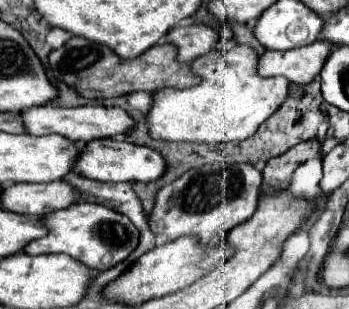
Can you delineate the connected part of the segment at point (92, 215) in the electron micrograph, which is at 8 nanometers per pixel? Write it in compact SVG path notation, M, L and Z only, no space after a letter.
M82 201L82 203L76 203L74 207L54 211L52 215L46 215L42 221L48 227L48 235L44 239L32 241L24 249L24 253L28 253L28 255L64 253L64 255L70 255L70 257L78 259L80 263L92 267L94 271L106 271L106 269L118 265L138 247L138 241L140 241L138 229L132 225L132 221L126 215L116 213L116 211L96 205L96 203Z

